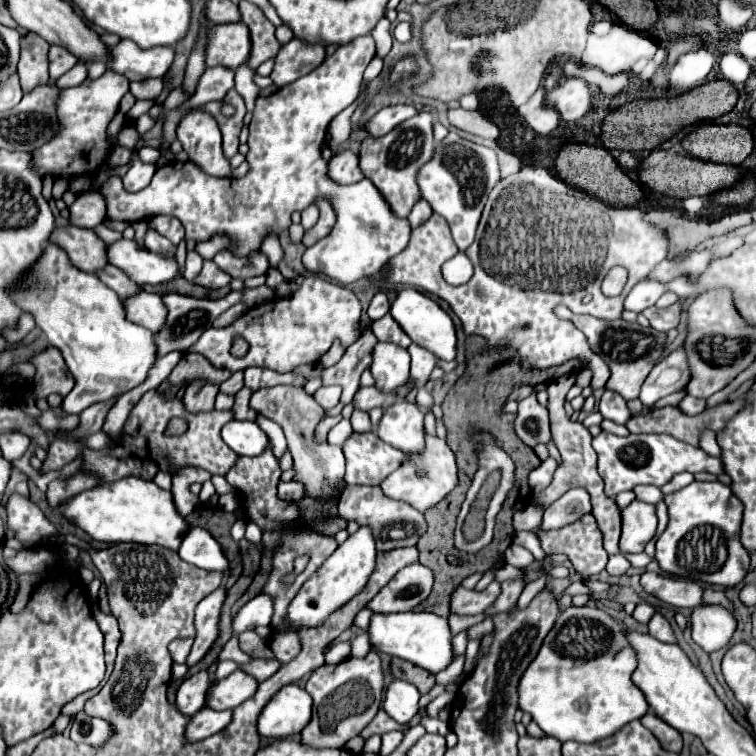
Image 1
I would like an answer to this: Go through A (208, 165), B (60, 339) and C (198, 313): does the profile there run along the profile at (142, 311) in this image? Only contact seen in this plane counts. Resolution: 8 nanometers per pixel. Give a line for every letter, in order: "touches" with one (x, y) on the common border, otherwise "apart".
A: apart
B: touches (132, 321)
C: touches (165, 316)

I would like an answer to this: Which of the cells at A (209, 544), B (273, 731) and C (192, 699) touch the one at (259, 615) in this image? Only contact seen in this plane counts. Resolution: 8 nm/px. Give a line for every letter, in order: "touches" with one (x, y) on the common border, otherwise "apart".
A: apart
B: apart
C: apart

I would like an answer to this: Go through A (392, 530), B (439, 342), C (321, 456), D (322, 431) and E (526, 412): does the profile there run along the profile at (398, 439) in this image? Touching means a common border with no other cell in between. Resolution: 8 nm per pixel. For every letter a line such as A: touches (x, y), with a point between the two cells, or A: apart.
A: apart
B: apart
C: apart
D: apart
E: apart

